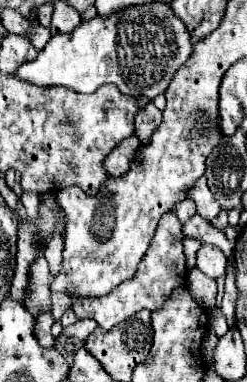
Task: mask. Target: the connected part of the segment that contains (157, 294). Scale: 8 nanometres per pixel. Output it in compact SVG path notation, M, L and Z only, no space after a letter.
M173 212L163 214L159 228L153 236L153 242L149 246L149 252L145 254L143 262L139 264L139 270L135 272L135 276L123 284L119 284L113 292L94 298L83 300L73 300L73 312L77 314L77 318L91 318L95 320L103 330L111 330L113 326L121 324L123 320L127 320L129 316L137 314L139 310L147 308L147 310L157 310L159 306L163 306L163 302L169 298L167 290L171 294L173 288L185 284L187 278L187 270L185 270L185 254L183 254L183 230L181 230L181 222Z

